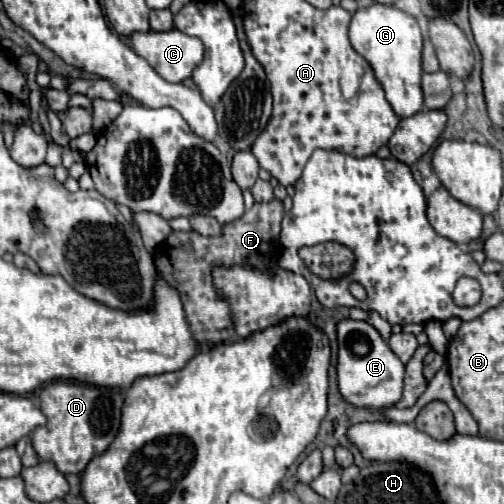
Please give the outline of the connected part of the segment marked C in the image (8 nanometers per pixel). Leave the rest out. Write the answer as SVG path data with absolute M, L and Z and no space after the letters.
M147 31L147 33L131 33L131 45L135 53L139 53L165 81L181 83L191 77L195 65L199 65L203 57L203 43L197 37L185 35L181 31Z

